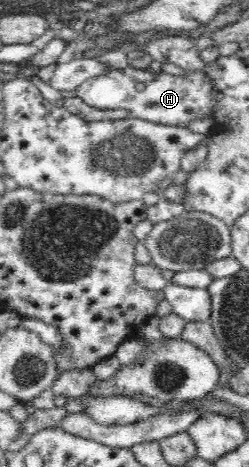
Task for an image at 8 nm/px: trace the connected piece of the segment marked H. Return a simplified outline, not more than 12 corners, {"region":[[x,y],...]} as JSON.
{"region":[[130,65],[87,79],[76,96],[148,122],[187,127],[217,102],[200,71]]}

